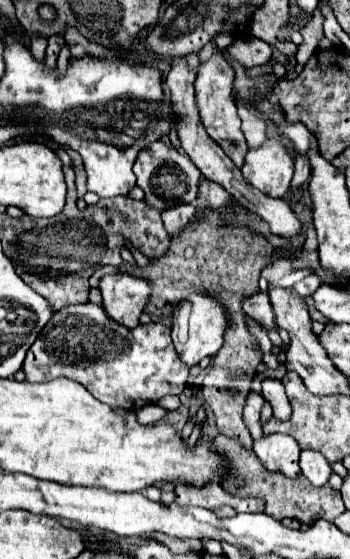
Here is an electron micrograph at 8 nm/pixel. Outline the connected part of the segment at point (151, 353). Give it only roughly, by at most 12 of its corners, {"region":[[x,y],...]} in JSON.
{"region":[[100,305],[56,311],[30,383],[68,377],[128,411],[180,395],[166,325],[126,329]]}

